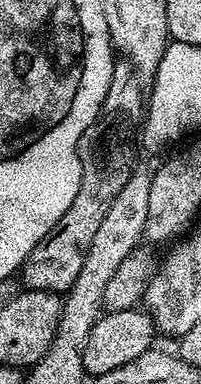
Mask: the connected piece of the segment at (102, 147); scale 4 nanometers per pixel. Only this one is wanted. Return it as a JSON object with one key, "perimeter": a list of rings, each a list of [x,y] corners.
{"perimeter":[[[124,60],[114,61],[111,84],[101,105],[101,117],[87,128],[87,132],[83,132],[79,140],[77,149],[81,161],[79,192],[75,192],[75,200],[71,200],[71,208],[67,208],[63,220],[59,220],[57,227],[49,233],[49,237],[44,238],[33,249],[31,256],[27,256],[27,260],[20,268],[20,281],[28,289],[68,292],[75,284],[75,276],[79,276],[83,268],[83,260],[87,256],[91,240],[95,232],[99,232],[103,216],[107,216],[109,202],[115,200],[115,196],[119,196],[123,184],[127,184],[127,180],[135,172],[133,166],[135,126],[133,130],[129,118],[140,119],[142,114],[143,84],[138,80],[131,63]]]}

